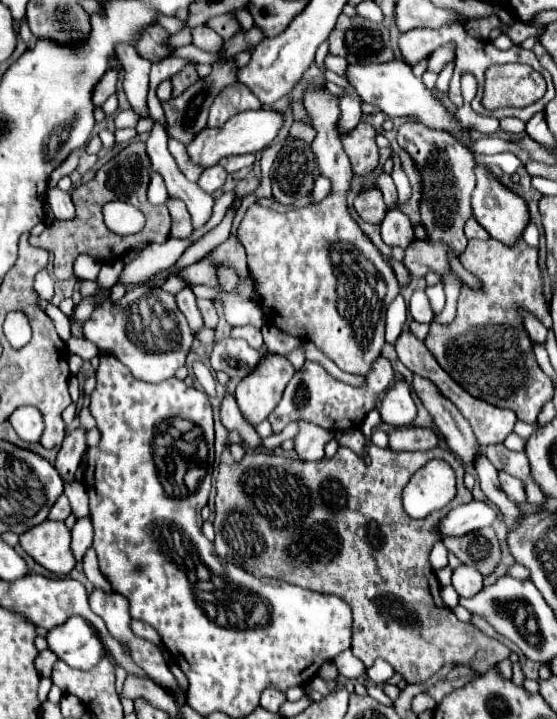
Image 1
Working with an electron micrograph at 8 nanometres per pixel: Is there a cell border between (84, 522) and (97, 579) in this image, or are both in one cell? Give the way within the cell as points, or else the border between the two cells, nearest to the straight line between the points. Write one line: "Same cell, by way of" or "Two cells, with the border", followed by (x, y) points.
Two cells, with the border (80, 563), (82, 561), (82, 558), (84, 557), (84, 554), (87, 552), (87, 549), (89, 549), (89, 547), (92, 546)

